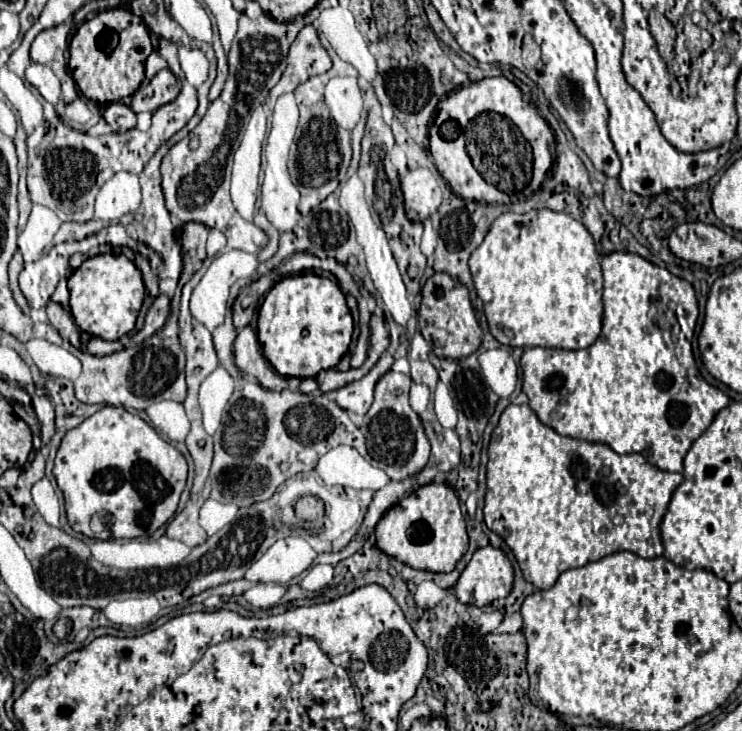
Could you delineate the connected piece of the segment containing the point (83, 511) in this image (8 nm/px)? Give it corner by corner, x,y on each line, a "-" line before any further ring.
110,405
70,429
54,461
54,477
64,493
70,527
96,539
102,535
90,529
90,519
100,511
112,515
112,539
150,537
174,515
186,485
186,473
186,459
176,447
166,443
138,415

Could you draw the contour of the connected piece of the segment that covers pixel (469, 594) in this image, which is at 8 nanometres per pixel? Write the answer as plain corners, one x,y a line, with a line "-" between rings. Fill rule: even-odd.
492,545
476,549
470,563
454,585
454,595
460,603
484,607
494,599
506,597
512,589
514,569
508,557

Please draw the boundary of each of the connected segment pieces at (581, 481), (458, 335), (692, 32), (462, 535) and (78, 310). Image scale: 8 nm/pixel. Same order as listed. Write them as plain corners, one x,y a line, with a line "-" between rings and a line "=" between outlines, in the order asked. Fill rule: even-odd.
508,405
504,409
504,413
500,415
500,421
496,425
496,429
492,431
492,437
490,437
490,445
488,445
488,463
486,473
486,497
484,497
484,521
488,525
488,529
492,529
494,533
498,533
506,545
512,549
520,569
522,569
522,575
528,583
532,583
534,587
538,589
550,589
558,575
566,569
572,569
572,567
582,567
590,561
598,561
610,553
616,553
616,551
632,551
640,557
646,557
646,559
654,559
654,557
660,557
664,553
664,547
662,547
662,541
660,541
660,521
666,513
666,507
670,503
670,497
674,493
674,489
682,483
682,475
680,473
670,473
670,471
662,471
654,465
650,465
642,455
638,453
632,453
632,455
620,455
616,453
614,449
610,449
608,445
604,443
588,443
588,441
580,441
580,439
572,439
572,437
564,437
564,435
558,435
552,427
544,425
536,413
528,407
528,405
=
434,273
422,287
422,303
418,309
418,329
426,341
432,343
432,349
438,357
462,359
474,353
480,345
480,325
476,321
468,289
454,281
448,273
=
686,20
683,33
686,36
685,46
690,54
690,58
695,62
700,52
706,51
712,45
713,38
706,30
698,25
=
426,483
396,503
376,525
376,545
414,569
448,573
468,549
466,521
456,491
448,483
=
100,253
88,257
70,277
70,311
80,329
104,341
118,341
134,329
146,287
140,269
122,253

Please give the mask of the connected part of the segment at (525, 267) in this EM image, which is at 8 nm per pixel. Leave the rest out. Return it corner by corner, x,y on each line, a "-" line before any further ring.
538,209
528,213
502,213
494,219
480,247
470,255
470,273
484,303
490,333
508,347
586,349
602,329
602,267
588,229
566,213

